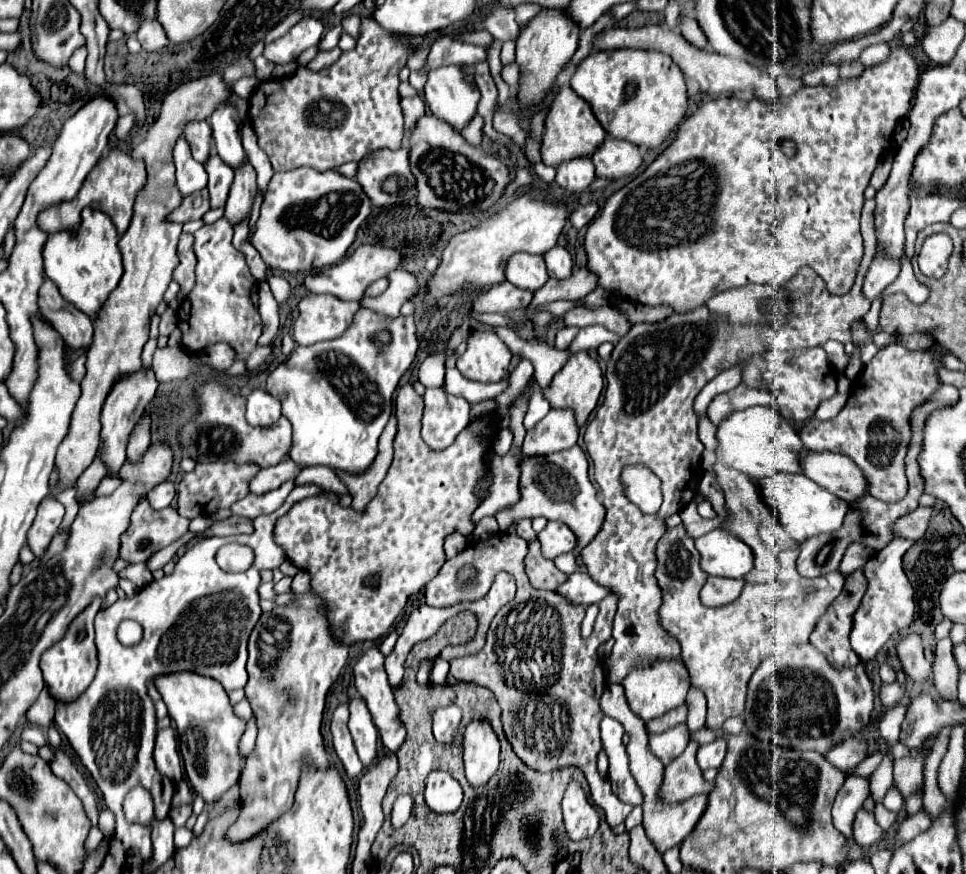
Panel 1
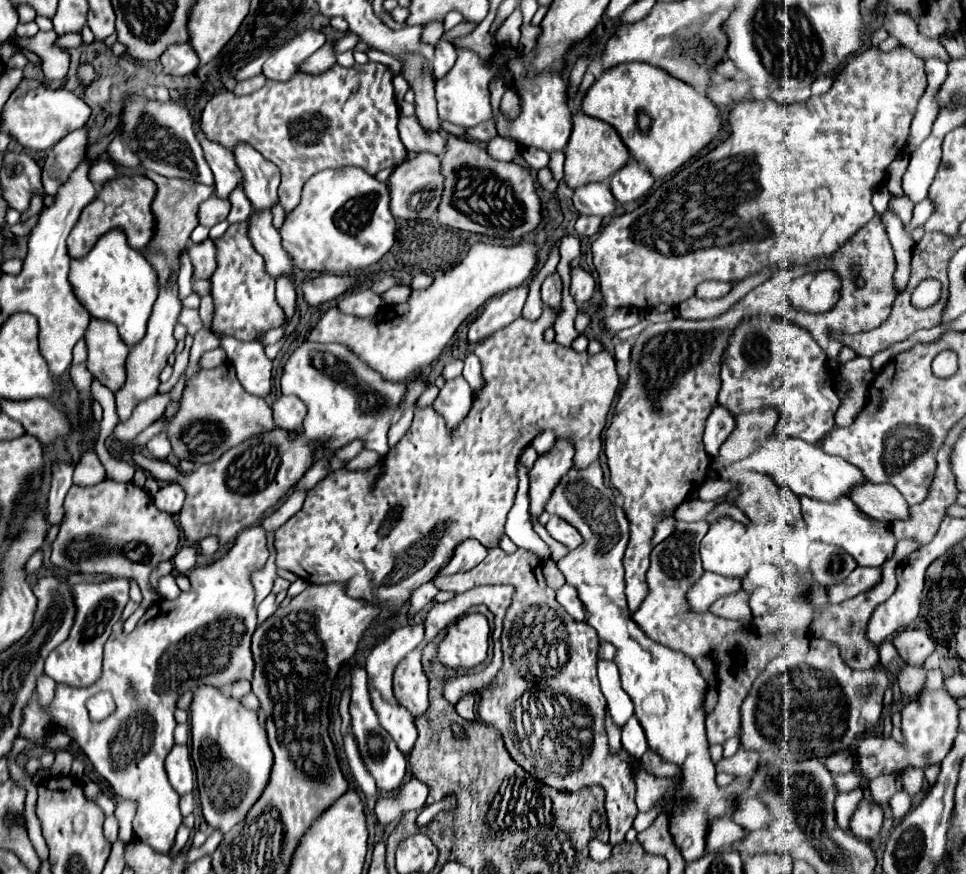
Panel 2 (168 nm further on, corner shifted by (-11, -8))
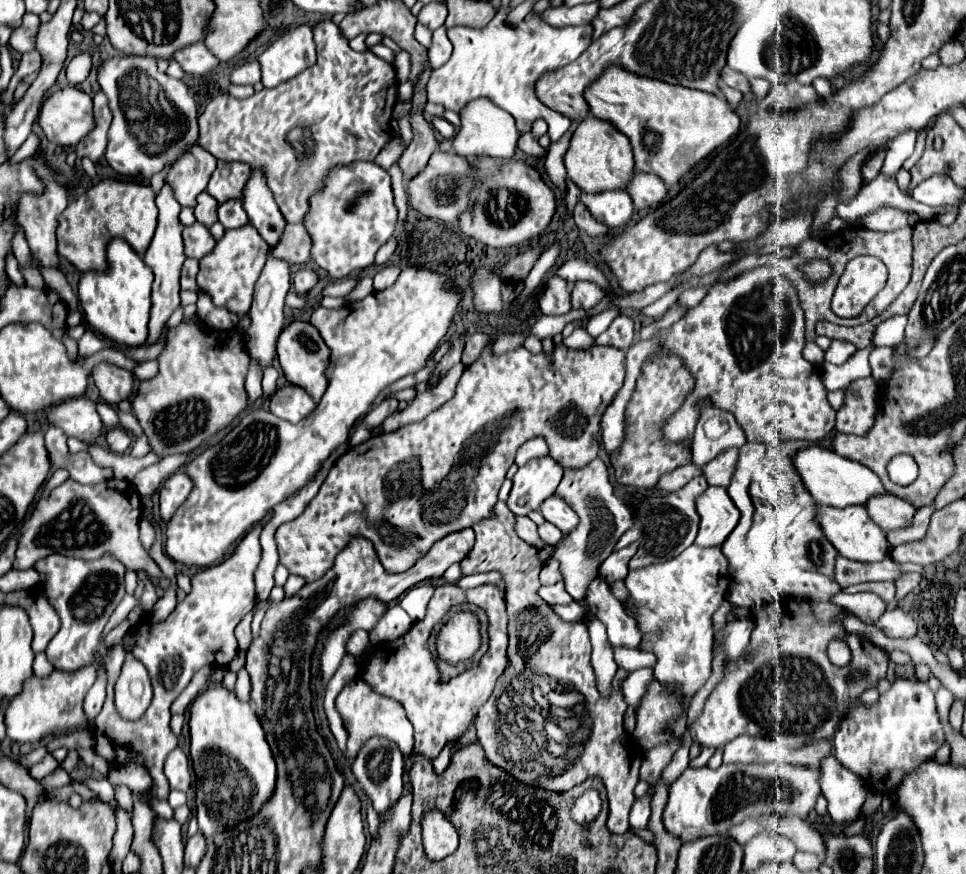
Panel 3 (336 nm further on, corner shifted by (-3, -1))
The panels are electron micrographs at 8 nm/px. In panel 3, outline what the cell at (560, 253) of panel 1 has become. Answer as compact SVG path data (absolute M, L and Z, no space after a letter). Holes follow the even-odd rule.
M580 282L572 286L572 306L574 310L592 310L604 298L604 292L598 284Z

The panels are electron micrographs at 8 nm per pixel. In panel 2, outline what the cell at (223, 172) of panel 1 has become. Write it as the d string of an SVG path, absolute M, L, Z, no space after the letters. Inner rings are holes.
M240 185L230 193L228 199L232 203L232 209L230 209L230 215L228 215L228 223L240 223L240 221L248 219L250 211L252 211L252 203L248 203L248 197L244 195Z

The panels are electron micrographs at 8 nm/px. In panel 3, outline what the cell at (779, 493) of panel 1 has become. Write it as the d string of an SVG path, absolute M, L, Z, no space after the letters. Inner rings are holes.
M820 508L820 526L824 528L824 534L832 542L832 546L842 554L844 558L858 560L858 562L878 562L890 556L890 544L886 534L876 526L866 508Z

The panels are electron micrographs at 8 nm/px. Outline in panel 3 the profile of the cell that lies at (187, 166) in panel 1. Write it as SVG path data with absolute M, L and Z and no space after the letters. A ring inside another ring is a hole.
M114 56L98 66L98 84L108 96L114 120L106 150L108 164L126 178L148 180L166 162L174 162L198 138L196 102L190 98L182 80L160 72L156 58Z

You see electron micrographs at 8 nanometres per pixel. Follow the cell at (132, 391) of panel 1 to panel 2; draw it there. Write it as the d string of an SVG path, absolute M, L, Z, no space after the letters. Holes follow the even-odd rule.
M176 273L172 275L172 283L168 289L158 293L158 299L152 307L152 315L148 319L148 327L146 327L146 335L142 337L140 343L136 343L128 357L126 357L126 381L124 385L116 391L116 411L120 421L128 421L132 411L144 401L150 399L158 393L158 385L160 385L160 373L166 367L166 359L168 355L174 351L176 341L172 337L172 331L176 327L176 319L180 315L182 303L178 301L178 285L176 285Z

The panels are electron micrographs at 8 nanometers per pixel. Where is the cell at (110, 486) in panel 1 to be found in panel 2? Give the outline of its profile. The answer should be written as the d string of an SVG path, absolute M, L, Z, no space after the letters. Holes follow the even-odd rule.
M108 477L92 487L72 485L66 495L64 509L68 511L68 519L64 519L64 527L60 527L60 533L58 533L56 541L52 543L52 557L50 557L52 565L62 571L68 571L68 573L82 571L82 573L108 573L114 577L134 577L138 581L140 589L144 591L142 607L148 609L158 599L148 585L150 571L160 561L170 561L178 551L180 529L178 529L174 517L170 513L158 511L154 507L150 493L144 491L142 487L138 487L136 483L132 483L132 481L118 483Z

